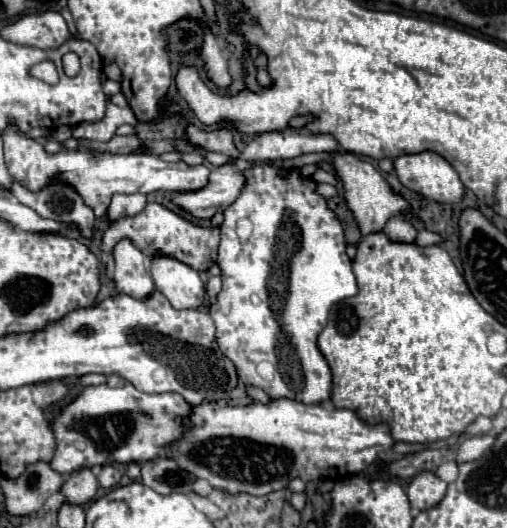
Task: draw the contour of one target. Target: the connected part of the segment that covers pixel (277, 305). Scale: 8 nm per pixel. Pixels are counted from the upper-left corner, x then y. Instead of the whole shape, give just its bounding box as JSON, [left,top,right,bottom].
[210,162,358,404]

